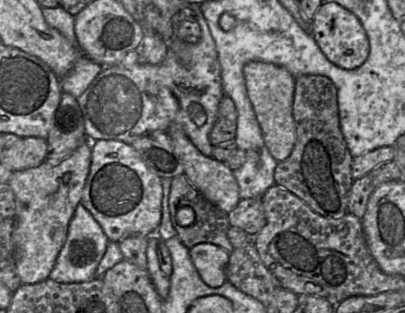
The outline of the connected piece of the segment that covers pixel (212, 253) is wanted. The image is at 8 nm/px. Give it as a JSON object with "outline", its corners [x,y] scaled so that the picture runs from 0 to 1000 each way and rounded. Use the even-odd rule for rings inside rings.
{"outline":[[[496,776],[467,796],[472,831],[496,891],[519,917],[538,920],[563,901],[558,853],[568,808],[519,776]]]}

